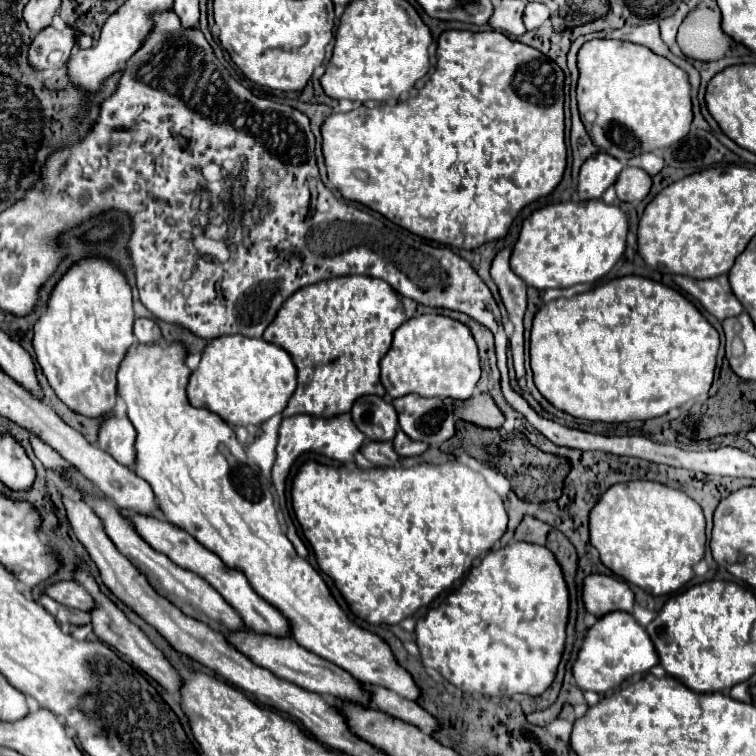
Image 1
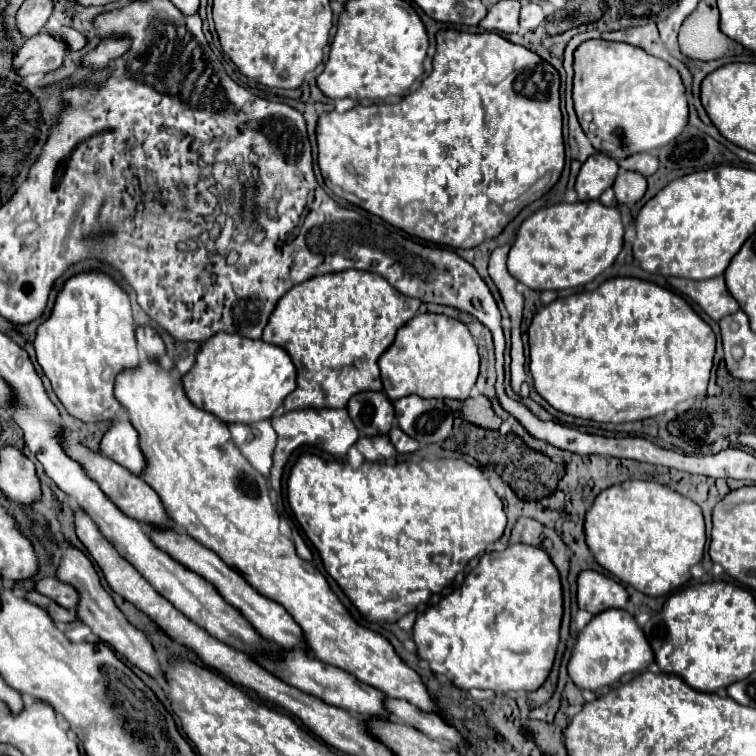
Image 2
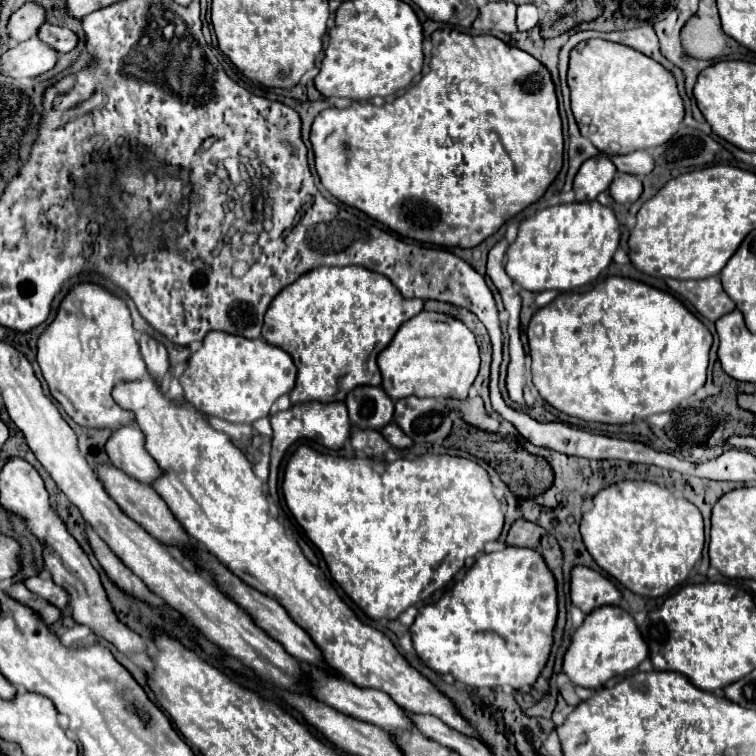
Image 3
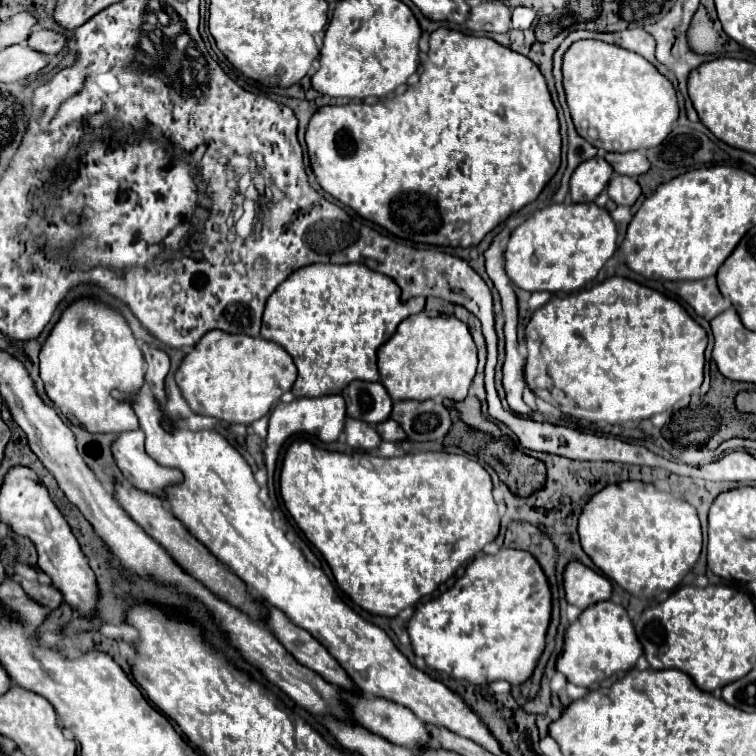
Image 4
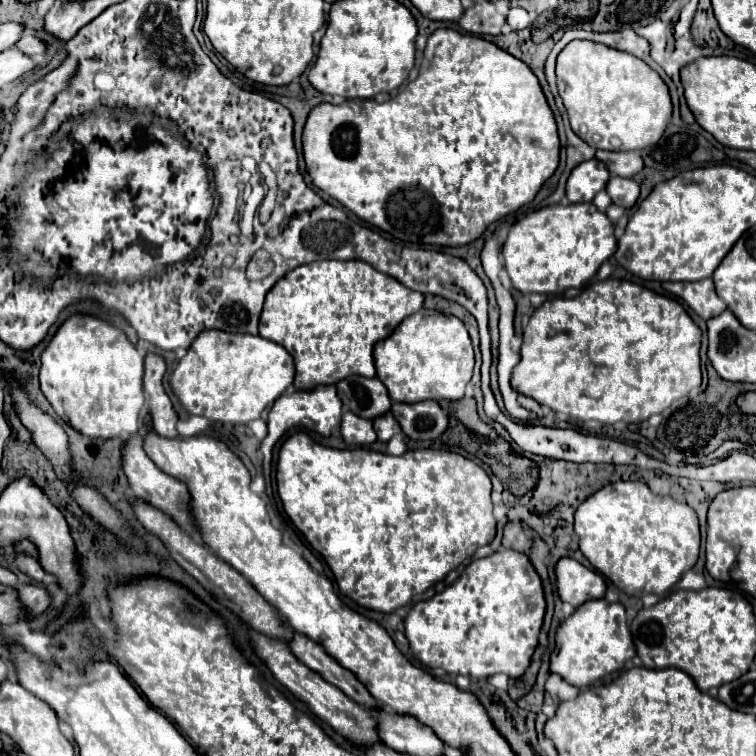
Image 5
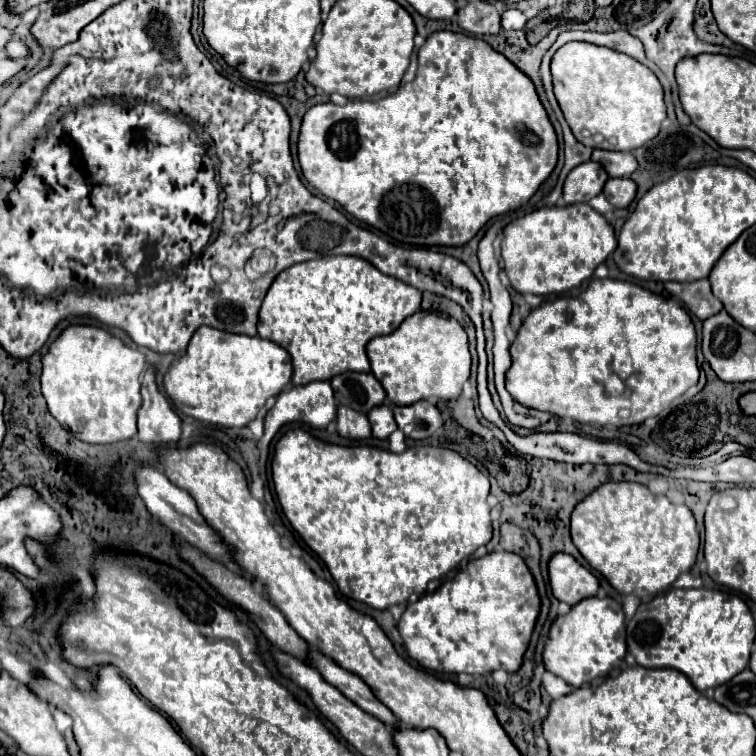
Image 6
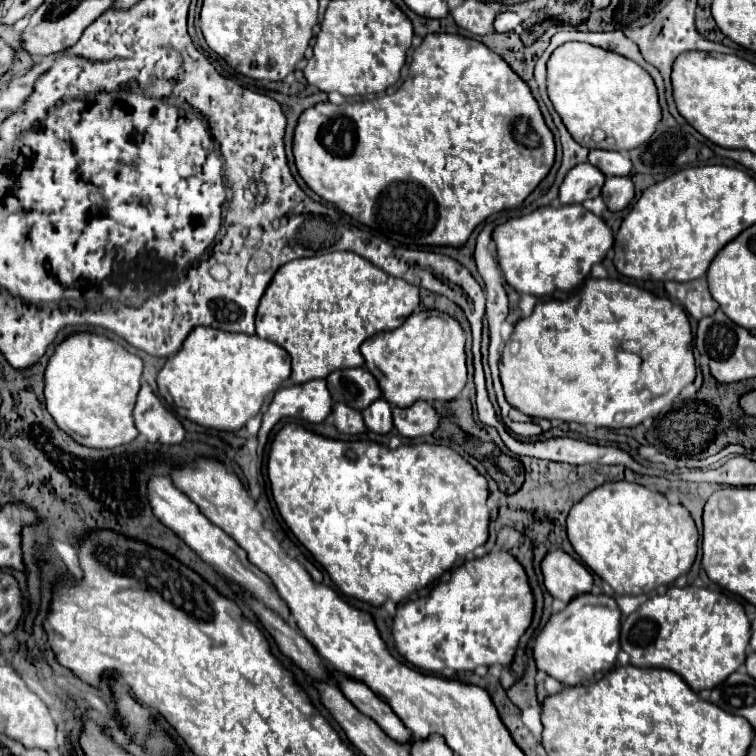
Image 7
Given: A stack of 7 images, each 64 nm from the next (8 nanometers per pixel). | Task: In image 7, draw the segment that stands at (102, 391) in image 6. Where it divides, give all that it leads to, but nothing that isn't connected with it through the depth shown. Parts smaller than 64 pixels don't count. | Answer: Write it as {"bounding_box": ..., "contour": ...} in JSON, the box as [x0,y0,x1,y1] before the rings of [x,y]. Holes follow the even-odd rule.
{"bounding_box":[46,334,142,448],"contour":[[[72,334],[48,360],[46,406],[58,428],[88,448],[116,448],[136,440],[132,408],[140,390],[142,360],[102,334]]]}

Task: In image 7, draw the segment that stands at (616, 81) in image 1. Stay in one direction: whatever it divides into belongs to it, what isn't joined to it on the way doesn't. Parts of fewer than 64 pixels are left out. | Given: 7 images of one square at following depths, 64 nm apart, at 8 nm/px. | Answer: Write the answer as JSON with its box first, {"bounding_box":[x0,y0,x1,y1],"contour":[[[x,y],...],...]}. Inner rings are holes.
{"bounding_box":[546,42,662,150],"contour":[[[566,42],[552,52],[546,68],[548,68],[546,70],[548,98],[554,110],[558,112],[558,116],[562,118],[566,130],[572,134],[572,138],[578,144],[584,144],[586,148],[600,148],[600,150],[632,150],[654,134],[656,124],[662,118],[658,94],[648,72],[642,70],[636,62],[590,44]],[[596,130],[604,132],[602,140],[596,140]]]}

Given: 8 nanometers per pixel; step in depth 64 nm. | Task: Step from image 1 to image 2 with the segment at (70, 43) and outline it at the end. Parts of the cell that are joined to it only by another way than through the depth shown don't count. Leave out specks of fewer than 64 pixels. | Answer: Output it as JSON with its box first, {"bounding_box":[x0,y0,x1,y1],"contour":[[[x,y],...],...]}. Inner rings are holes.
{"bounding_box":[12,32,66,78],"contour":[[[40,32],[28,38],[22,44],[22,48],[14,52],[12,66],[16,68],[16,74],[22,78],[30,74],[46,74],[62,64],[64,54],[66,44],[62,40]]]}

